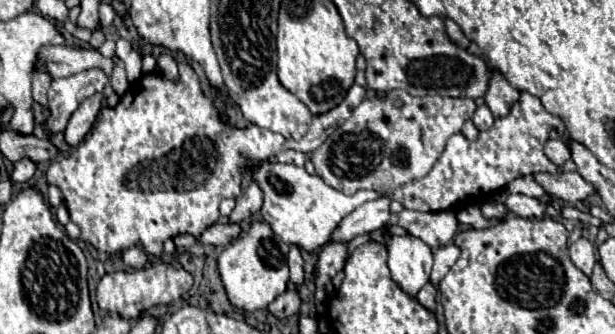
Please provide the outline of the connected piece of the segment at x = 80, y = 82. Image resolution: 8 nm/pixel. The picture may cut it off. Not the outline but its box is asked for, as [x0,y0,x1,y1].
[41,68,109,138]

